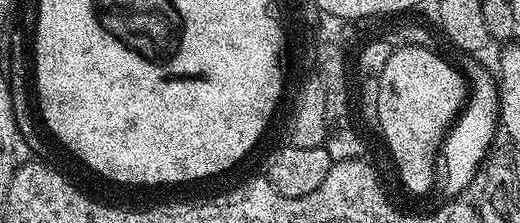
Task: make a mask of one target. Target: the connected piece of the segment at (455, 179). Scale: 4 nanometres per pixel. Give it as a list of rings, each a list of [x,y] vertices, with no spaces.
[[[460,52],[455,55],[455,65],[464,75],[468,85],[467,100],[456,121],[452,124],[448,134],[442,143],[442,161],[445,164],[444,179],[446,186],[444,192],[448,198],[456,198],[460,193],[467,191],[473,181],[475,173],[484,162],[493,140],[494,132],[498,130],[499,121],[499,85],[495,77],[475,55],[468,52]]]

